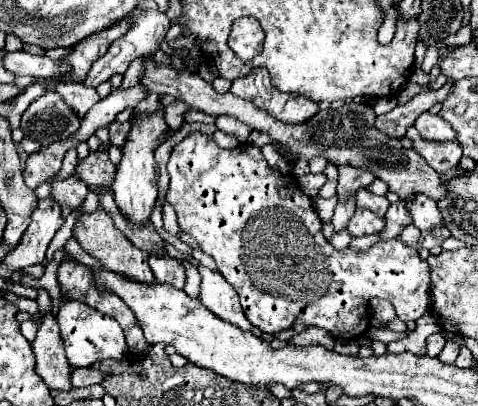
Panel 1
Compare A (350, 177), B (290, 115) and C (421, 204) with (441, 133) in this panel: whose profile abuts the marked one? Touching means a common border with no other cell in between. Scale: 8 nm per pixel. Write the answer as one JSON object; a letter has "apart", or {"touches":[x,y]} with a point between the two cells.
{"A":"apart","B":"apart","C":"apart"}

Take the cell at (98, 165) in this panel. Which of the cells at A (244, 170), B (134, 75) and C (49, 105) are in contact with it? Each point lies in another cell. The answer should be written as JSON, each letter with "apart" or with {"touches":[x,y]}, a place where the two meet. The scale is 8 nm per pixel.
{"A":"apart","B":"apart","C":"apart"}

